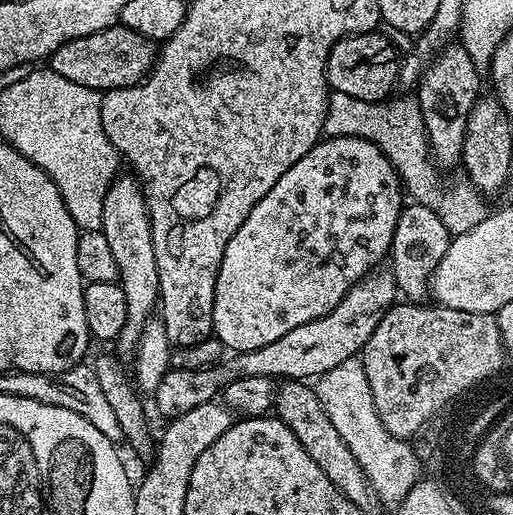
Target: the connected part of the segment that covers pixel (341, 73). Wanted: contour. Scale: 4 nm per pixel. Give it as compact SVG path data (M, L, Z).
M380 32L349 34L332 45L326 67L326 82L332 90L367 102L385 101L393 93L391 90L398 86L402 58L399 53L396 55L390 39L376 33Z

